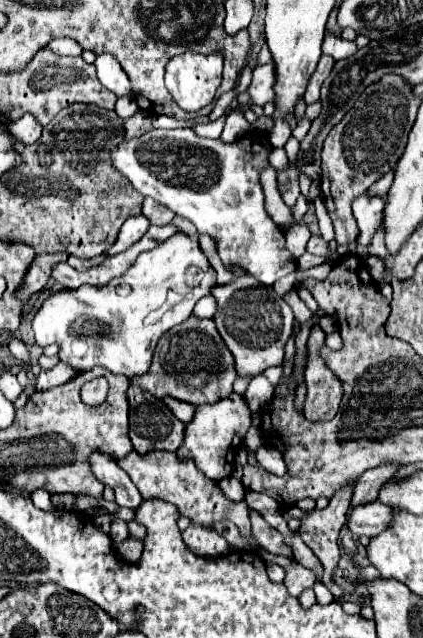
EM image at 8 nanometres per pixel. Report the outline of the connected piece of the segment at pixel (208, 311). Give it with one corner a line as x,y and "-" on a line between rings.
211,295
203,297
203,299
195,305
193,315
195,315
197,319
211,319
211,317
215,315
215,299
213,299

